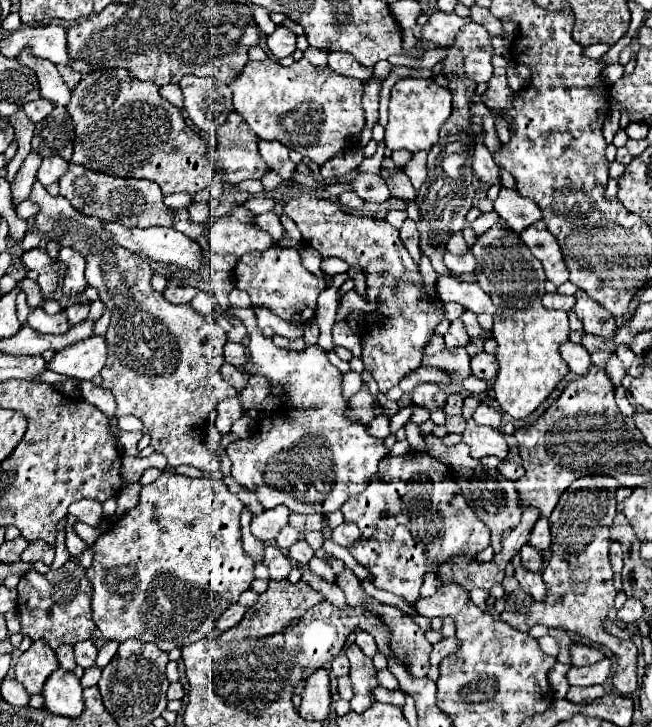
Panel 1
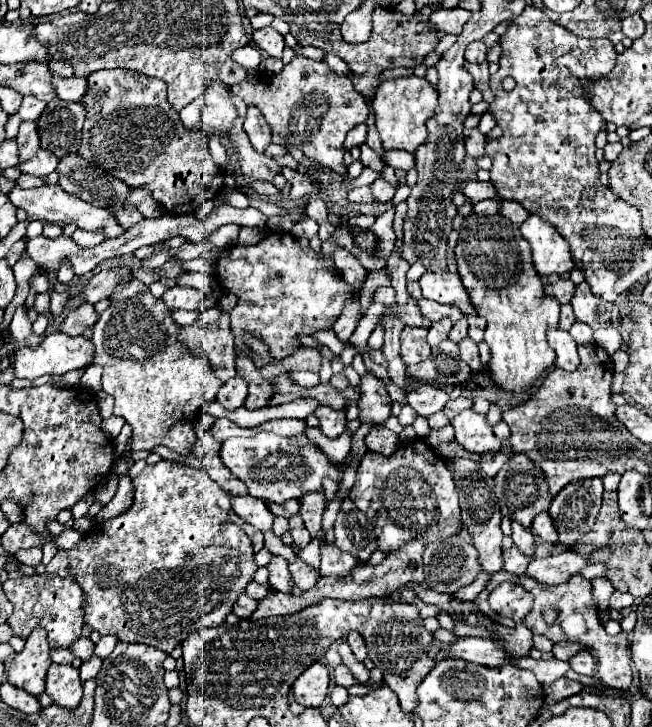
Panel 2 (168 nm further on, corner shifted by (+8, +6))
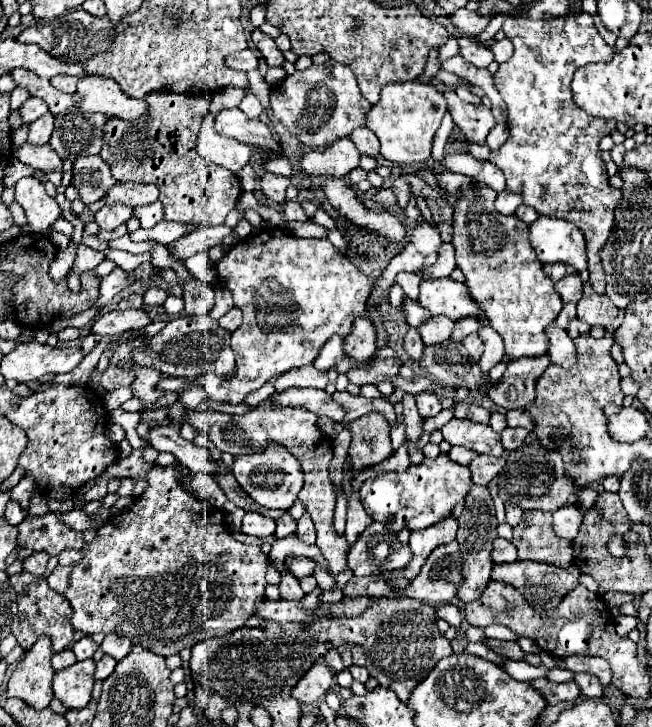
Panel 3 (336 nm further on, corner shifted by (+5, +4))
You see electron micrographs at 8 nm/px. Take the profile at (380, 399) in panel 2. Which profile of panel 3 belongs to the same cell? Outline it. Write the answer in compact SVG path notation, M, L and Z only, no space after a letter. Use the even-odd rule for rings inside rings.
M371 412L367 416L357 418L349 424L353 440L349 448L349 458L353 464L353 472L365 466L383 462L393 454L391 440L389 440L389 422L379 414Z

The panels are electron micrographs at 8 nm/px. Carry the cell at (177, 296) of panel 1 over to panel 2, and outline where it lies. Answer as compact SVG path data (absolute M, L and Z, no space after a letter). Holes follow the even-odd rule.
M168 288L166 294L162 296L162 300L166 302L168 308L182 308L182 310L198 310L200 302L202 302L204 294L196 288Z

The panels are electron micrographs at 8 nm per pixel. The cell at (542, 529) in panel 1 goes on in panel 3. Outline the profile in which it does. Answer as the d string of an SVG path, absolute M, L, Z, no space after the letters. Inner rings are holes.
M575 504L563 506L563 508L553 512L553 530L563 540L571 542L577 536L581 522L583 522L583 516Z

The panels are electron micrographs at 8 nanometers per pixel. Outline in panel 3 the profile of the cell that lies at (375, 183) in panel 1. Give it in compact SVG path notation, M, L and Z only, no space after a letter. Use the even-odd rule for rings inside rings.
M395 178L393 180L393 184L391 184L391 192L395 194L395 198L397 198L397 206L403 210L405 206L407 206L407 202L409 202L409 184L403 180L403 178Z

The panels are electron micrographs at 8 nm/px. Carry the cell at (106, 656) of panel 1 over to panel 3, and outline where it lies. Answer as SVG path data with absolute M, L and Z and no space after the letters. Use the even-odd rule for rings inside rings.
M107 634L101 644L101 650L107 656L113 656L115 660L121 660L123 656L127 656L129 648L131 648L131 640L127 636L119 636L119 634Z

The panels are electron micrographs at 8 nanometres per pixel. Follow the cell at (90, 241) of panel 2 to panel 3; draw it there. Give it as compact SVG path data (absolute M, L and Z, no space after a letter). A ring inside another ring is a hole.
M115 204L115 206L105 206L95 214L95 222L99 224L101 230L113 232L117 226L121 226L129 216L133 214L133 210L129 206L123 204Z

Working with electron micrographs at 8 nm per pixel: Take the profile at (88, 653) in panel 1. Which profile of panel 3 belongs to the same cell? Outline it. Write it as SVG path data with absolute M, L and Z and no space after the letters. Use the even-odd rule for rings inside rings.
M83 636L79 642L73 644L73 652L77 656L77 660L85 660L85 658L93 658L93 654L97 652L97 644L91 640L91 636Z

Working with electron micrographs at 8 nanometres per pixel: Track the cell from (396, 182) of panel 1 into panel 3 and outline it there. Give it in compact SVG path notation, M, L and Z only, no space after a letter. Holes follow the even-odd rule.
M359 128L349 138L355 142L355 146L363 156L371 156L371 158L379 156L379 140L375 140L369 128Z

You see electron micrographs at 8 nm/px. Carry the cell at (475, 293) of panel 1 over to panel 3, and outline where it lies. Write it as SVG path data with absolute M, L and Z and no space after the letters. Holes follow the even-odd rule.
M435 278L421 282L419 302L433 314L449 316L451 320L479 316L479 306L471 300L467 286L451 278Z

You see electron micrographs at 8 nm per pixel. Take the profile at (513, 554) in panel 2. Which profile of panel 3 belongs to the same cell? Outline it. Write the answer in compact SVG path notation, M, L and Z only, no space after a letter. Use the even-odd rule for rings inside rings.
M503 538L495 540L495 550L493 550L493 560L495 564L503 564L503 562L515 562L517 560L517 548Z

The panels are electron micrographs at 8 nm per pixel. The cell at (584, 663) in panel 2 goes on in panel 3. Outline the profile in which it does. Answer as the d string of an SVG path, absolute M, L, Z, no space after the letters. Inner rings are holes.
M579 672L575 674L575 682L579 684L581 688L581 694L583 696L589 696L589 698L599 698L603 694L603 686L599 682L599 678L595 674L589 674L589 672Z

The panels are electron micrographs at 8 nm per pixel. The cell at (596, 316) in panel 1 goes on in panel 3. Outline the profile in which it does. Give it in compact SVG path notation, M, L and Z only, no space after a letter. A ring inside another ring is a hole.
M589 282L583 284L583 298L577 302L577 318L589 326L609 326L617 316L617 306L605 296L597 294Z

